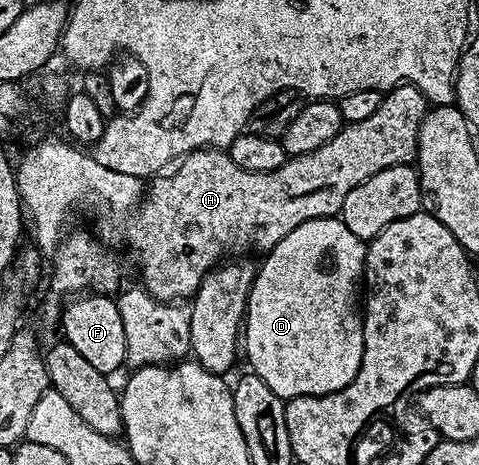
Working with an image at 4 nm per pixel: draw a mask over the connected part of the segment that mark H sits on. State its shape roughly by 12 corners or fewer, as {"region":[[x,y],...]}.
{"region":[[382,94],[313,152],[267,173],[221,149],[148,184],[129,247],[145,290],[203,277],[416,160],[430,106]]}

